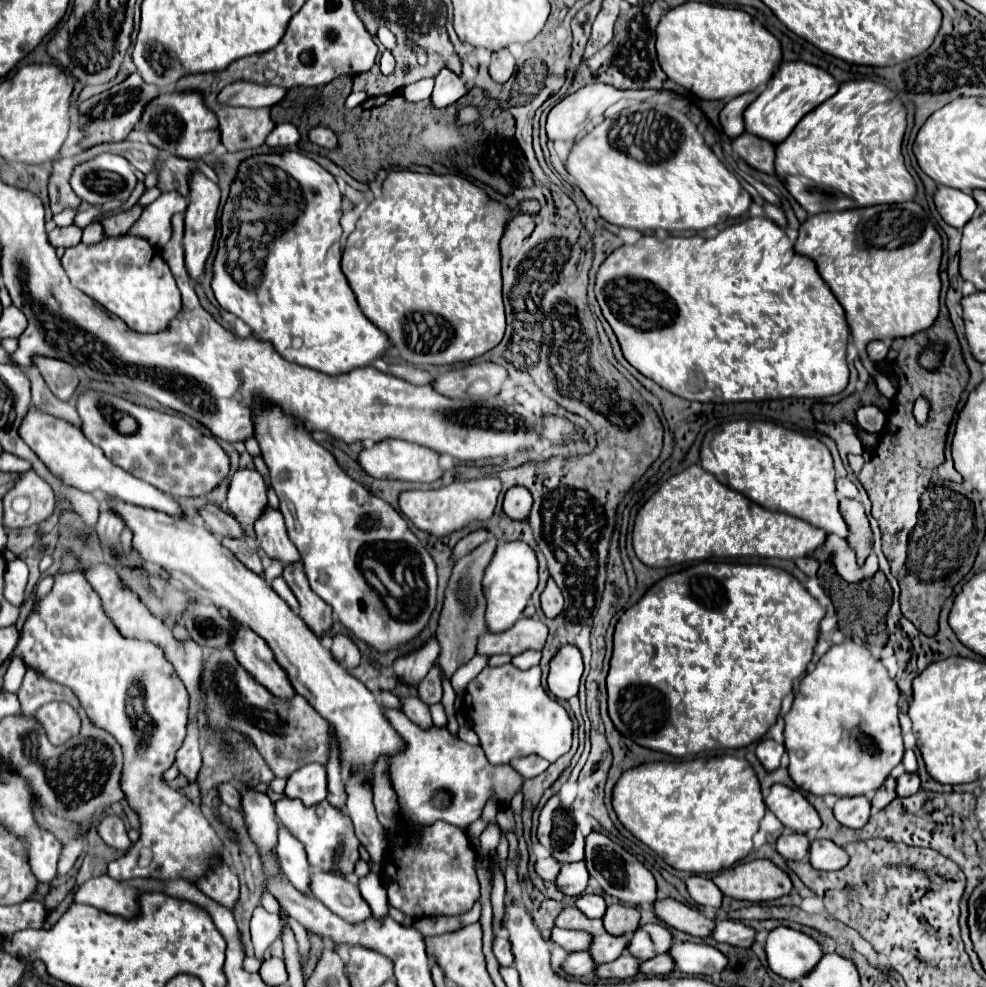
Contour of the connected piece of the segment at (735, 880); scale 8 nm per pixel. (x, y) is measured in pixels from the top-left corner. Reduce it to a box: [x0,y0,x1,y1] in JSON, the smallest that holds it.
[712,859,792,903]

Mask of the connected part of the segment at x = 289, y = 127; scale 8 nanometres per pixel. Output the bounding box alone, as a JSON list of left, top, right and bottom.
[266,123,300,147]

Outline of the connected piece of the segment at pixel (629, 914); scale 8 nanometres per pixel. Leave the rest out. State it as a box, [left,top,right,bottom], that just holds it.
[604,905,638,935]

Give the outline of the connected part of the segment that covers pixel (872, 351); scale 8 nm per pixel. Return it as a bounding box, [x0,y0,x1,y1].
[866,341,888,361]

